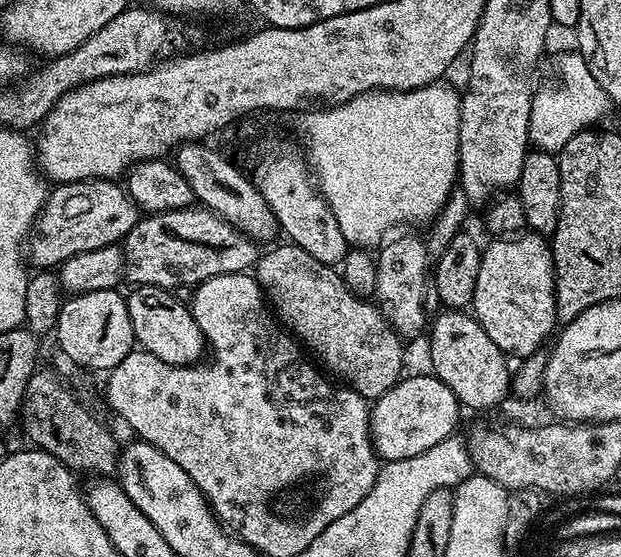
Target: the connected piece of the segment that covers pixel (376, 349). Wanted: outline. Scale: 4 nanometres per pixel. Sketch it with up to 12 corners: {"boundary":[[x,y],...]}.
{"boundary":[[300,246],[253,267],[276,319],[374,400],[405,342],[374,301]]}

